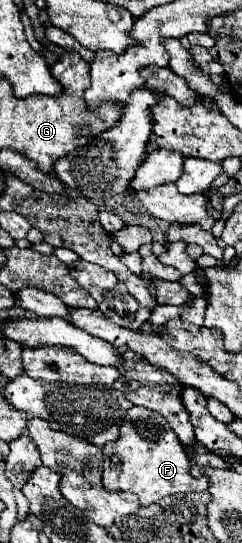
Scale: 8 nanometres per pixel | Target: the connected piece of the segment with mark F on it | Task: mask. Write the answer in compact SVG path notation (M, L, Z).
M132 406L122 424L122 434L116 442L106 442L104 452L104 474L102 484L108 492L126 490L140 498L142 506L150 506L170 494L206 492L208 478L194 478L190 474L190 460L178 442L168 422L154 410L144 406Z

